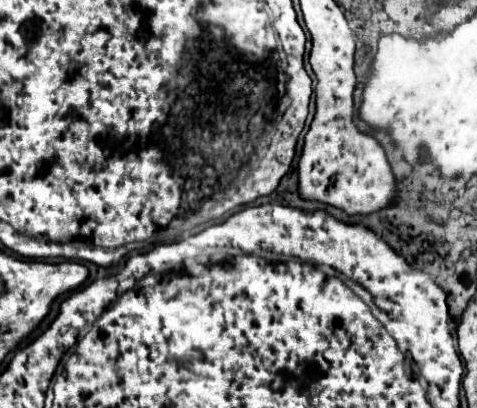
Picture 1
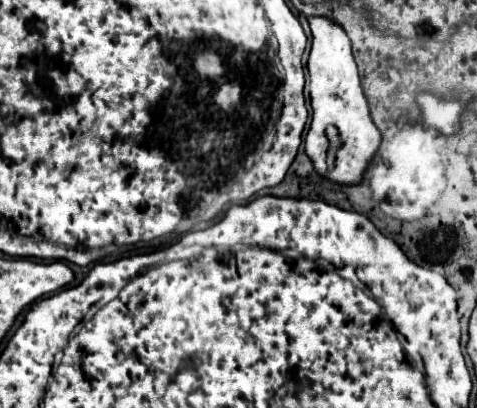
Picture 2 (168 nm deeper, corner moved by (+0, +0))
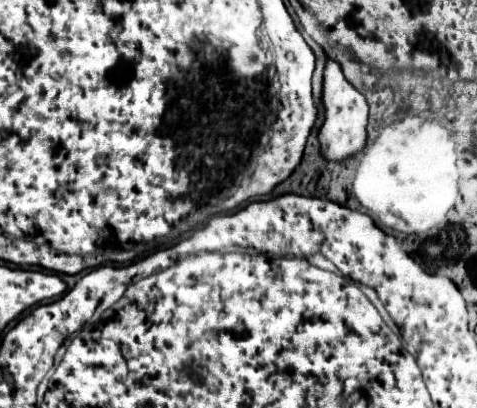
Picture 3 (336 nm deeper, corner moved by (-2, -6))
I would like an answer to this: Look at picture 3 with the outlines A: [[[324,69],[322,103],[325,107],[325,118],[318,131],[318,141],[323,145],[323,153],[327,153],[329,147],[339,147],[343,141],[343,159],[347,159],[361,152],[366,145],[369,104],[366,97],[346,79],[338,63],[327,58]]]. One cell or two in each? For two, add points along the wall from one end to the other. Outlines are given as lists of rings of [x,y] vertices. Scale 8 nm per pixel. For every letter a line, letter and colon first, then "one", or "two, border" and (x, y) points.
A: one

